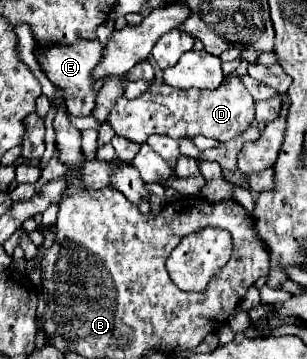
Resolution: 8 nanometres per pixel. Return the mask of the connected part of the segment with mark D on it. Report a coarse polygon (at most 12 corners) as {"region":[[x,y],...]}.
{"region":[[239,76],[215,90],[153,82],[117,100],[115,134],[227,142],[255,120]]}

